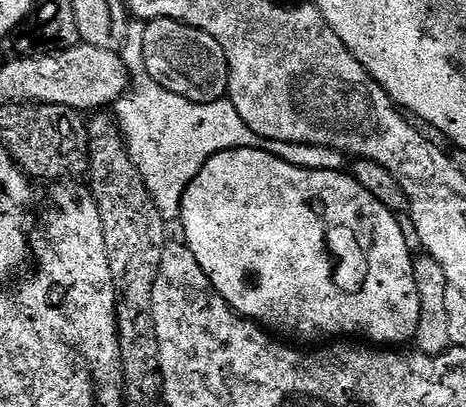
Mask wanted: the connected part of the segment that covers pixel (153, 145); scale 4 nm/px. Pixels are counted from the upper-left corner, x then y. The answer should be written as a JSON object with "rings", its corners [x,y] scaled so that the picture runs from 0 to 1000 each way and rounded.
{"rings":[[[300,135],[277,143],[275,167],[285,182],[283,216],[249,253],[249,295],[268,337],[273,371],[307,435],[335,509],[356,538],[380,536],[391,482],[408,442],[438,410],[455,381],[491,366],[564,366],[635,410],[678,420],[727,420],[736,413],[736,378],[685,356],[646,356],[616,346],[577,346],[549,332],[524,302],[502,256],[489,243],[455,253],[421,253],[343,214],[313,177]]]}

